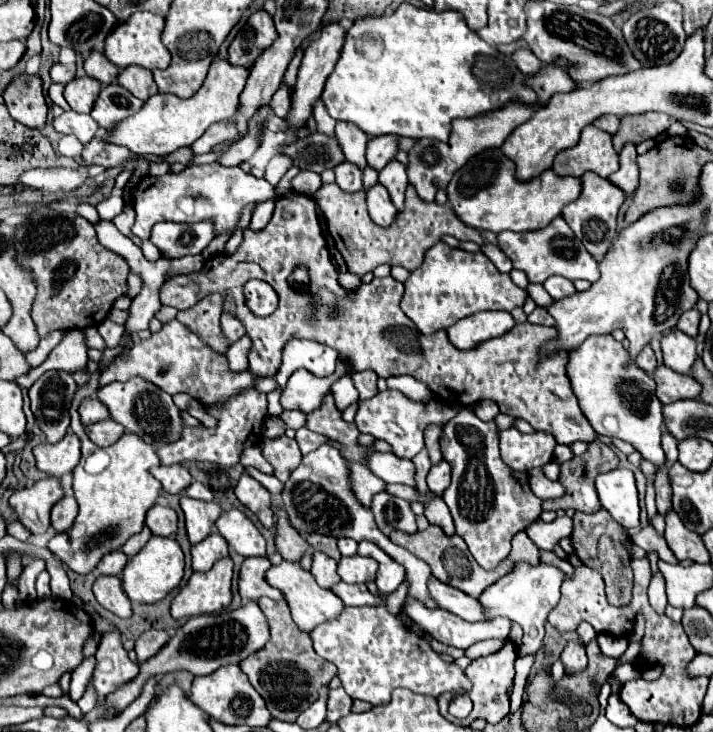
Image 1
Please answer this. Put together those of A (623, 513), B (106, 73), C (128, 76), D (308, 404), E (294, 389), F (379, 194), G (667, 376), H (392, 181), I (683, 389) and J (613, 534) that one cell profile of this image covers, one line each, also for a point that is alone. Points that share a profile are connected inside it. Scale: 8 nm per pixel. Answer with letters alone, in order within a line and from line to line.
A
B
C
D E
F
G I
H
J

